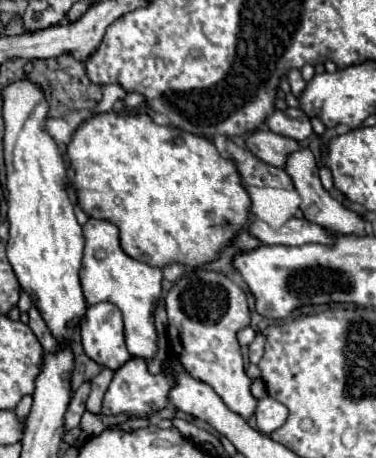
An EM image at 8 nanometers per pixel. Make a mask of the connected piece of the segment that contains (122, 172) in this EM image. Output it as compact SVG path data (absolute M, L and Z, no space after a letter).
M103 112L83 120L65 148L65 158L73 170L69 188L75 192L77 204L95 220L115 224L123 252L151 266L163 268L171 262L197 266L213 262L221 246L231 244L235 234L247 224L251 200L233 160L221 158L207 138L159 126L147 114Z

